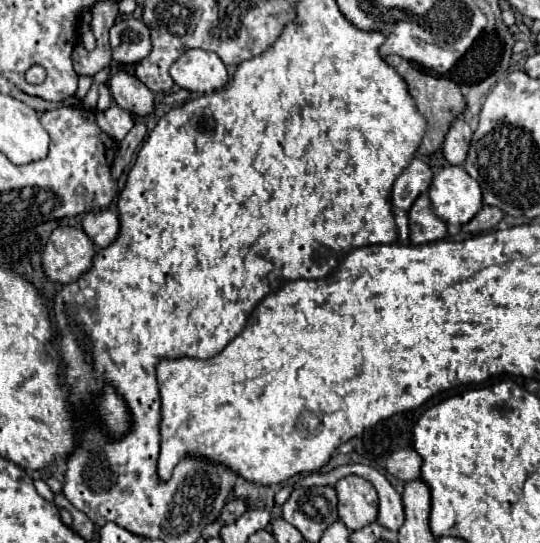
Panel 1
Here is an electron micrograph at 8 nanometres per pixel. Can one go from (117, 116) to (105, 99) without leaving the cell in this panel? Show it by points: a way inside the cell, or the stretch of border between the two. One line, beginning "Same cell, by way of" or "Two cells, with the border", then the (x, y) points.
Two cells, with the border (96, 110), (105, 112), (114, 103)

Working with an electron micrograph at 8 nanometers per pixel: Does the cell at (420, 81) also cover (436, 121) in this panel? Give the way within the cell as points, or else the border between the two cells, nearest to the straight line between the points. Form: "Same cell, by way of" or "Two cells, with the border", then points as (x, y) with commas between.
Same cell, by way of (425, 102)

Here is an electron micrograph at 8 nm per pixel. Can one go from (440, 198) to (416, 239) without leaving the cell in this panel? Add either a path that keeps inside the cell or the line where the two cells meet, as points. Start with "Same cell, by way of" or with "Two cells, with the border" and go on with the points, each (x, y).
Two cells, with the border (428, 193), (435, 215), (437, 215), (437, 217), (440, 217), (446, 224), (448, 224)

